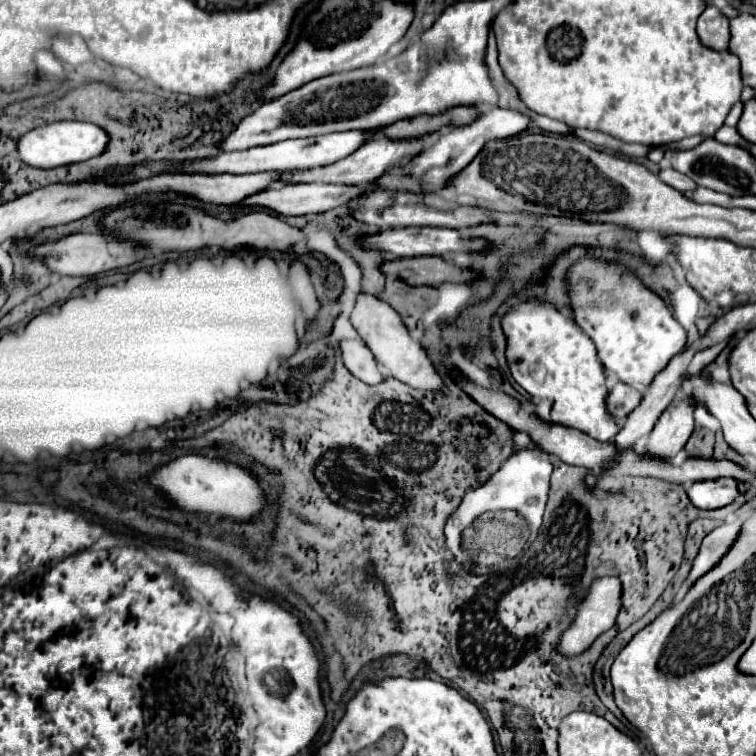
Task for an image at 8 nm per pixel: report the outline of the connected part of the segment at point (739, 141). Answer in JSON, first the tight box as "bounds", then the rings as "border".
{"bounds":[715,125,753,149],"border":[[[723,125],[723,127],[715,133],[715,139],[717,139],[717,141],[723,141],[723,143],[729,143],[729,145],[747,147],[747,149],[753,147],[753,143],[749,143],[747,139],[743,139],[735,127],[727,127],[727,125]]]}

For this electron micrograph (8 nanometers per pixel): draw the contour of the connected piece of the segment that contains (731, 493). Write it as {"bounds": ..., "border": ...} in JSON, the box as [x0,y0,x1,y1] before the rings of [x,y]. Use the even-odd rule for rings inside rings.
{"bounds":[687,479,743,509],"border":[[[715,479],[715,481],[697,481],[687,485],[689,499],[699,509],[719,509],[729,505],[737,495],[741,495],[743,483],[735,479]]]}

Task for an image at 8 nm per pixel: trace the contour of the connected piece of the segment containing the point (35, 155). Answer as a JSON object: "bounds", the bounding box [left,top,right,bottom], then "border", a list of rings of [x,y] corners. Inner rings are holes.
{"bounds":[17,121,111,169],"border":[[[57,121],[57,123],[37,127],[37,129],[29,131],[27,135],[23,135],[17,149],[19,149],[21,159],[27,165],[41,167],[41,169],[51,169],[51,167],[73,165],[73,163],[81,163],[81,161],[99,157],[107,149],[109,141],[111,141],[111,137],[107,135],[107,131],[103,131],[101,127],[97,127],[93,123]]]}

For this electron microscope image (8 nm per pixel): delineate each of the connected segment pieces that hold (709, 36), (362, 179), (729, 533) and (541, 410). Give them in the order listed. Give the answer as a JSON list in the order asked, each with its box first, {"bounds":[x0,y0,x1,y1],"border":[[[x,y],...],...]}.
[{"bounds":[697,5,729,49],"border":[[[711,5],[697,21],[697,35],[703,45],[711,49],[725,49],[729,43],[729,19]]]},{"bounds":[281,135,429,185],"border":[[[423,135],[421,139],[405,139],[405,143],[393,143],[393,139],[371,139],[369,143],[365,143],[363,147],[359,147],[353,155],[349,155],[347,159],[341,159],[333,165],[325,165],[325,167],[315,167],[315,169],[307,169],[307,171],[291,171],[291,173],[283,173],[281,181],[291,181],[291,183],[343,183],[343,185],[369,185],[375,179],[379,179],[387,169],[401,165],[405,161],[409,161],[409,157],[415,157],[417,153],[421,153],[425,149],[429,135]]]},{"bounds":[689,521,741,583],"border":[[[741,521],[735,523],[725,523],[717,529],[713,529],[701,543],[701,551],[693,563],[693,569],[689,573],[689,583],[693,583],[695,579],[699,579],[703,573],[707,573],[731,547],[731,543],[735,541],[737,533],[741,529]]]},{"bounds":[503,303,619,441],"border":[[[523,303],[513,307],[503,317],[503,331],[507,335],[507,361],[513,379],[533,397],[539,397],[541,403],[533,409],[533,415],[541,421],[571,427],[577,431],[585,431],[597,441],[609,441],[619,429],[607,421],[605,407],[605,375],[601,371],[601,363],[597,359],[597,349],[593,341],[571,323],[565,311],[555,309],[547,303]]]}]

